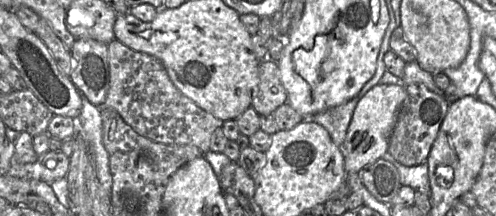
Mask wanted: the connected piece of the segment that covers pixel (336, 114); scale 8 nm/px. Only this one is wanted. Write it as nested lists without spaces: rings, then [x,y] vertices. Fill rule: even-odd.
[[[379,53],[377,68],[373,77],[364,85],[361,91],[348,102],[325,111],[313,114],[305,120],[313,121],[324,127],[329,133],[332,141],[341,148],[344,143],[348,127],[350,125],[353,112],[359,100],[375,85],[380,83],[380,79],[386,71],[383,58],[385,53]]]

